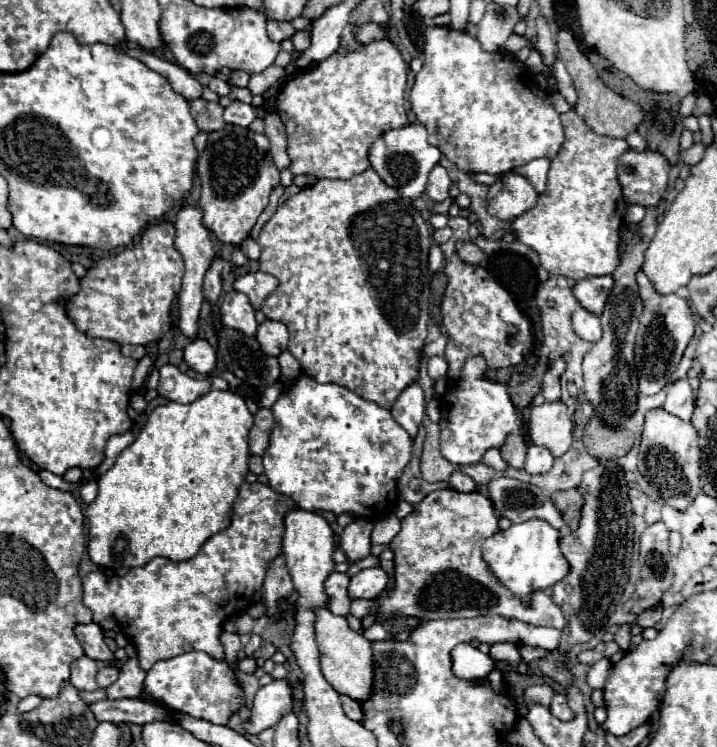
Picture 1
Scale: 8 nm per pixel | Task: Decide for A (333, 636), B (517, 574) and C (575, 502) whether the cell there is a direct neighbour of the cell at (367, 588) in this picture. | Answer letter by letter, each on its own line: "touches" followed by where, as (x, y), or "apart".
A: apart
B: apart
C: apart

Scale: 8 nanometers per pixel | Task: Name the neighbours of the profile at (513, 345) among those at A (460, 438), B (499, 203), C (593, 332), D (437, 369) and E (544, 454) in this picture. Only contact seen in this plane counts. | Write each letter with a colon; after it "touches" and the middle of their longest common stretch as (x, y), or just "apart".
A: touches (464, 363)
B: apart
C: apart
D: touches (447, 365)
E: apart

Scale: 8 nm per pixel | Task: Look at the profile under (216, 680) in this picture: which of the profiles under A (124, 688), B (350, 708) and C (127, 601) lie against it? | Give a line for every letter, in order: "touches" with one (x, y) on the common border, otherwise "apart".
A: touches (144, 679)
B: apart
C: touches (185, 652)

